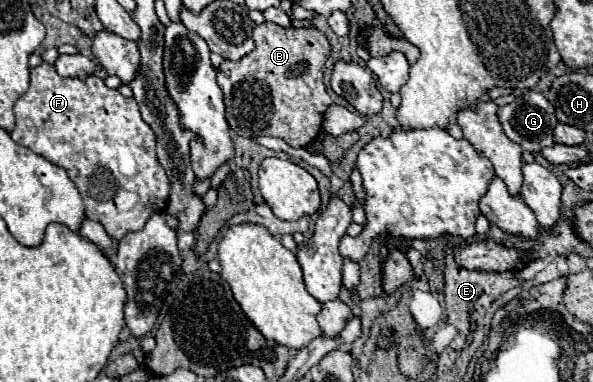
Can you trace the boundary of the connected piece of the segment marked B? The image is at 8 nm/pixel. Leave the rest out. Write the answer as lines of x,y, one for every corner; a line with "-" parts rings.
262,23
254,27
256,49
240,61
222,61
218,67
218,85
224,91
226,121
242,137
272,135
288,141
292,147
306,147
320,133
324,113
332,105
332,99
324,87
324,63
330,55
330,43
326,35
314,27
310,29
284,29
274,23

